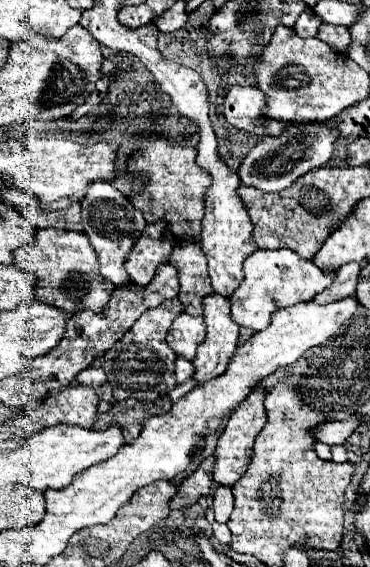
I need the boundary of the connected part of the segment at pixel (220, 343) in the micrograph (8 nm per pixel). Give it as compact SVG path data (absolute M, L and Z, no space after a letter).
M213 293L213 295L205 297L203 307L205 307L203 319L205 319L205 325L207 325L207 337L199 345L197 357L193 361L193 365L195 365L193 379L197 383L205 383L209 379L215 379L215 377L223 375L229 361L231 361L231 357L233 357L233 353L235 353L235 349L237 349L237 341L239 341L239 325L231 319L231 303L229 303L229 299Z

